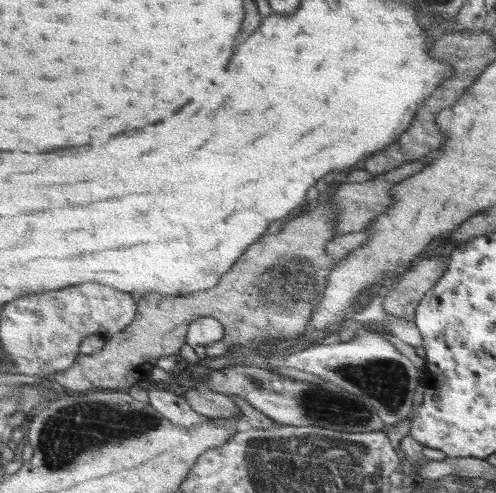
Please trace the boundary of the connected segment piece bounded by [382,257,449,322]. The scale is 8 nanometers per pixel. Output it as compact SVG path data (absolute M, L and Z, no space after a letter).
M448 257L423 258L414 268L394 280L390 290L382 292L383 307L389 315L412 321L423 294L432 290L445 270Z

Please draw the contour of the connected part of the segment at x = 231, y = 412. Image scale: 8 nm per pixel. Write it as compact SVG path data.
M200 384L189 389L184 398L190 402L194 410L204 414L207 418L232 419L234 415L242 416L238 406L234 404L234 398L210 389L208 385Z

